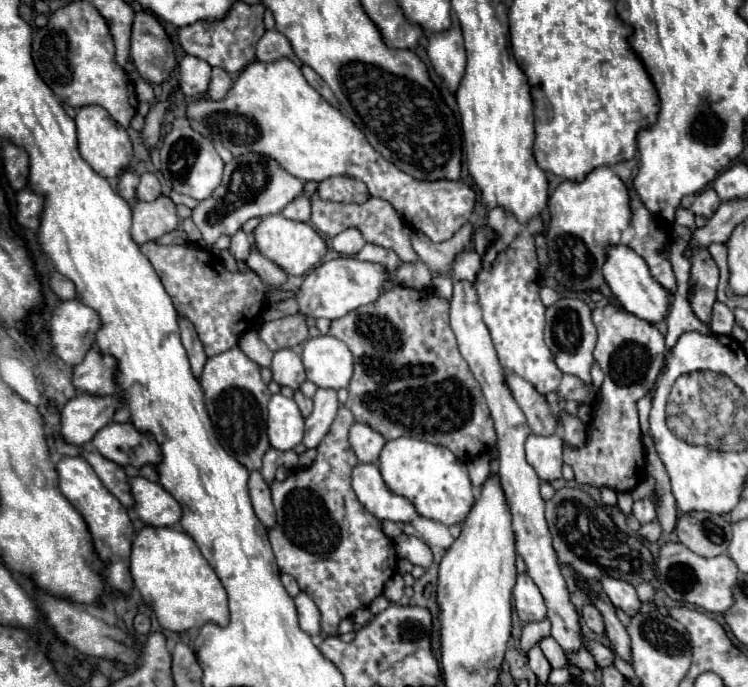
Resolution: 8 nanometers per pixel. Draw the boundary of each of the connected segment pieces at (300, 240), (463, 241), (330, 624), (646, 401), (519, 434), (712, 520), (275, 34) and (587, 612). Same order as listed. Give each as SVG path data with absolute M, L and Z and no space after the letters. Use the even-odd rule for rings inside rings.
M284 215L264 217L260 221L260 225L256 227L256 231L254 231L254 243L256 243L256 249L266 259L270 259L278 267L282 267L288 275L308 273L326 253L326 243L322 241L322 237L308 223L292 221L292 219L286 219Z
M466 223L452 239L442 241L442 243L432 243L422 231L412 229L410 239L412 239L412 247L418 253L420 261L424 261L428 265L428 269L432 269L434 273L442 273L448 275L450 271L450 263L456 255L456 251L464 251L466 247L472 245L472 223Z
M340 407L328 435L318 445L314 463L270 485L276 525L268 529L268 539L278 569L280 573L292 575L300 589L318 605L322 613L322 631L328 635L336 635L342 619L350 617L360 607L368 607L372 599L382 595L384 583L396 573L398 563L394 543L382 533L380 521L374 515L370 521L370 541L362 537L356 545L356 537L348 531L344 495L352 489L350 473L358 463L348 443L348 429L352 423L352 413Z
M654 387L652 391L638 401L638 411L640 411L640 423L642 423L642 433L646 435L648 433L648 413L650 413L650 407L652 407L652 395L654 395Z
M468 281L454 283L454 295L450 301L450 327L458 339L460 353L464 357L464 361L468 363L470 371L474 373L476 381L480 383L482 393L486 397L490 413L492 413L494 429L498 435L498 451L500 451L500 473L498 475L500 475L500 485L504 489L504 495L510 501L516 551L528 567L526 573L534 579L534 583L538 585L538 589L544 597L544 603L548 609L548 619L552 621L552 637L560 643L560 647L564 651L578 651L578 649L582 649L582 629L580 629L580 621L578 621L578 611L574 609L574 605L570 601L570 593L568 593L566 581L560 573L556 551L552 547L552 535L550 535L546 519L544 519L544 501L538 491L540 479L538 479L536 471L532 471L532 467L528 465L526 455L524 455L524 443L526 443L526 437L530 435L530 427L528 427L524 413L520 411L518 403L512 399L512 393L508 391L508 387L504 383L504 371L496 359L496 351L492 347L488 329L484 327L476 289Z
M706 511L682 513L676 523L678 541L702 557L716 557L728 551L732 541L732 525L720 515Z
M266 31L256 43L256 59L262 62L275 61L281 58L292 59L297 65L303 64L293 53L288 39L280 31Z
M584 605L580 613L582 613L584 623L586 623L594 633L604 633L604 621L602 621L602 615L600 615L600 611L598 611L594 605Z

